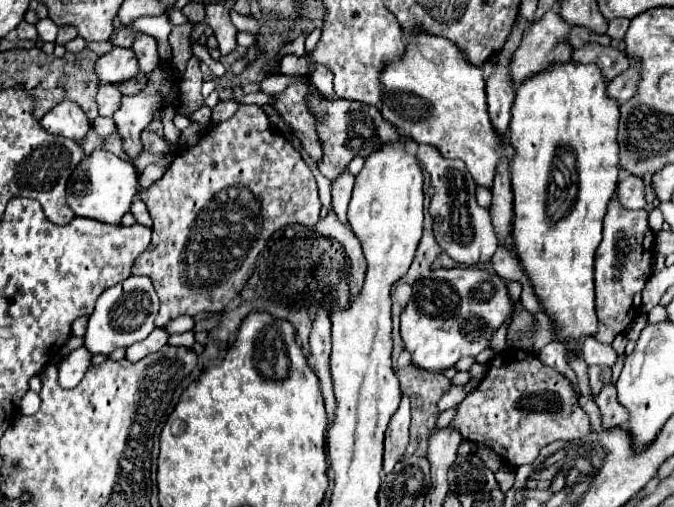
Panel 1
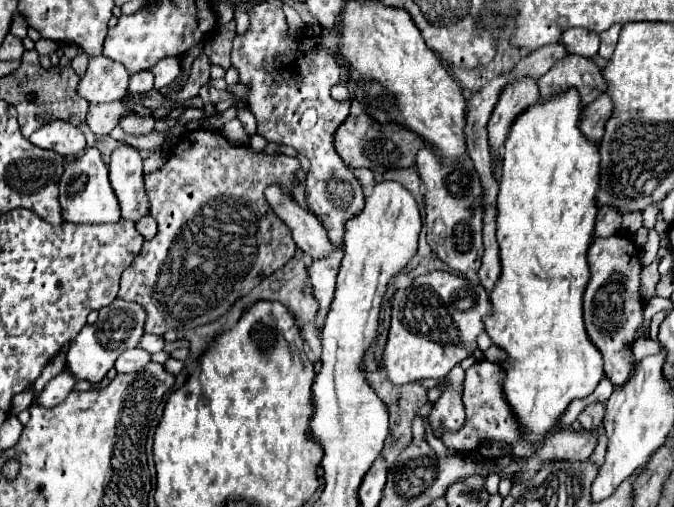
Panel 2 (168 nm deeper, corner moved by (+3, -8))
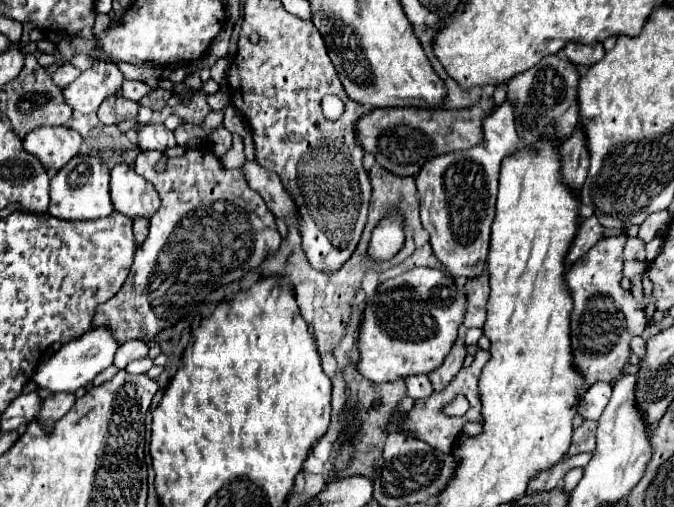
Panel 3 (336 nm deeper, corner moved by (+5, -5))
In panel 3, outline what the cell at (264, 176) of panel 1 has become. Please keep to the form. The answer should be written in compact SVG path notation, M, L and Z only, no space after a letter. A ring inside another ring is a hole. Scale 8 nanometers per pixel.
M208 146L186 148L180 158L170 158L166 162L166 170L162 172L156 170L160 158L162 152L152 150L142 152L134 162L136 172L150 184L154 184L162 204L150 218L150 234L136 250L124 286L114 294L112 300L96 308L96 318L92 322L92 326L106 324L114 328L114 336L120 344L132 338L150 342L158 332L174 326L178 320L194 312L214 290L238 282L246 272L256 272L260 264L280 248L282 240L276 228L276 218L272 216L260 194L248 186L242 168L228 170Z

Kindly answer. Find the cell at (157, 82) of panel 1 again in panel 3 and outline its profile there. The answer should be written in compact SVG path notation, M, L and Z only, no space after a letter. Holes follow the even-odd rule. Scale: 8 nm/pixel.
M120 162L112 168L112 180L110 180L110 190L112 190L112 204L114 210L126 214L128 218L150 218L158 206L160 206L160 196L156 188L140 178L136 170L132 170L132 164Z

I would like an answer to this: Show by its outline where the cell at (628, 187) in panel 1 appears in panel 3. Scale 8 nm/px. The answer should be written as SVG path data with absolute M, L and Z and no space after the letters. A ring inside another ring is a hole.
M590 216L580 224L580 230L576 234L576 240L572 242L572 250L568 252L568 266L576 262L580 256L584 256L600 238L602 238L604 228L600 226L596 216Z

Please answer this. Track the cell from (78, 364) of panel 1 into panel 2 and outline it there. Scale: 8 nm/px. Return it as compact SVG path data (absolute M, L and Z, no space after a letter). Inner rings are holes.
M60 373L58 377L54 377L44 391L36 397L36 403L42 407L56 407L60 401L64 401L64 397L72 391L72 387L76 385L76 381L70 381L68 373Z

